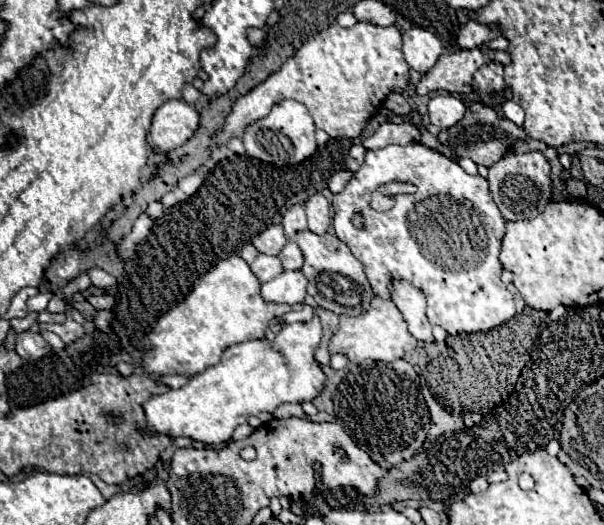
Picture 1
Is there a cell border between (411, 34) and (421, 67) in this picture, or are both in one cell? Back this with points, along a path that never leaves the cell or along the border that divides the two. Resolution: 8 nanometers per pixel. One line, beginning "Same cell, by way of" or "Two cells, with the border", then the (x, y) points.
Same cell, by way of (422, 45), (421, 58)

